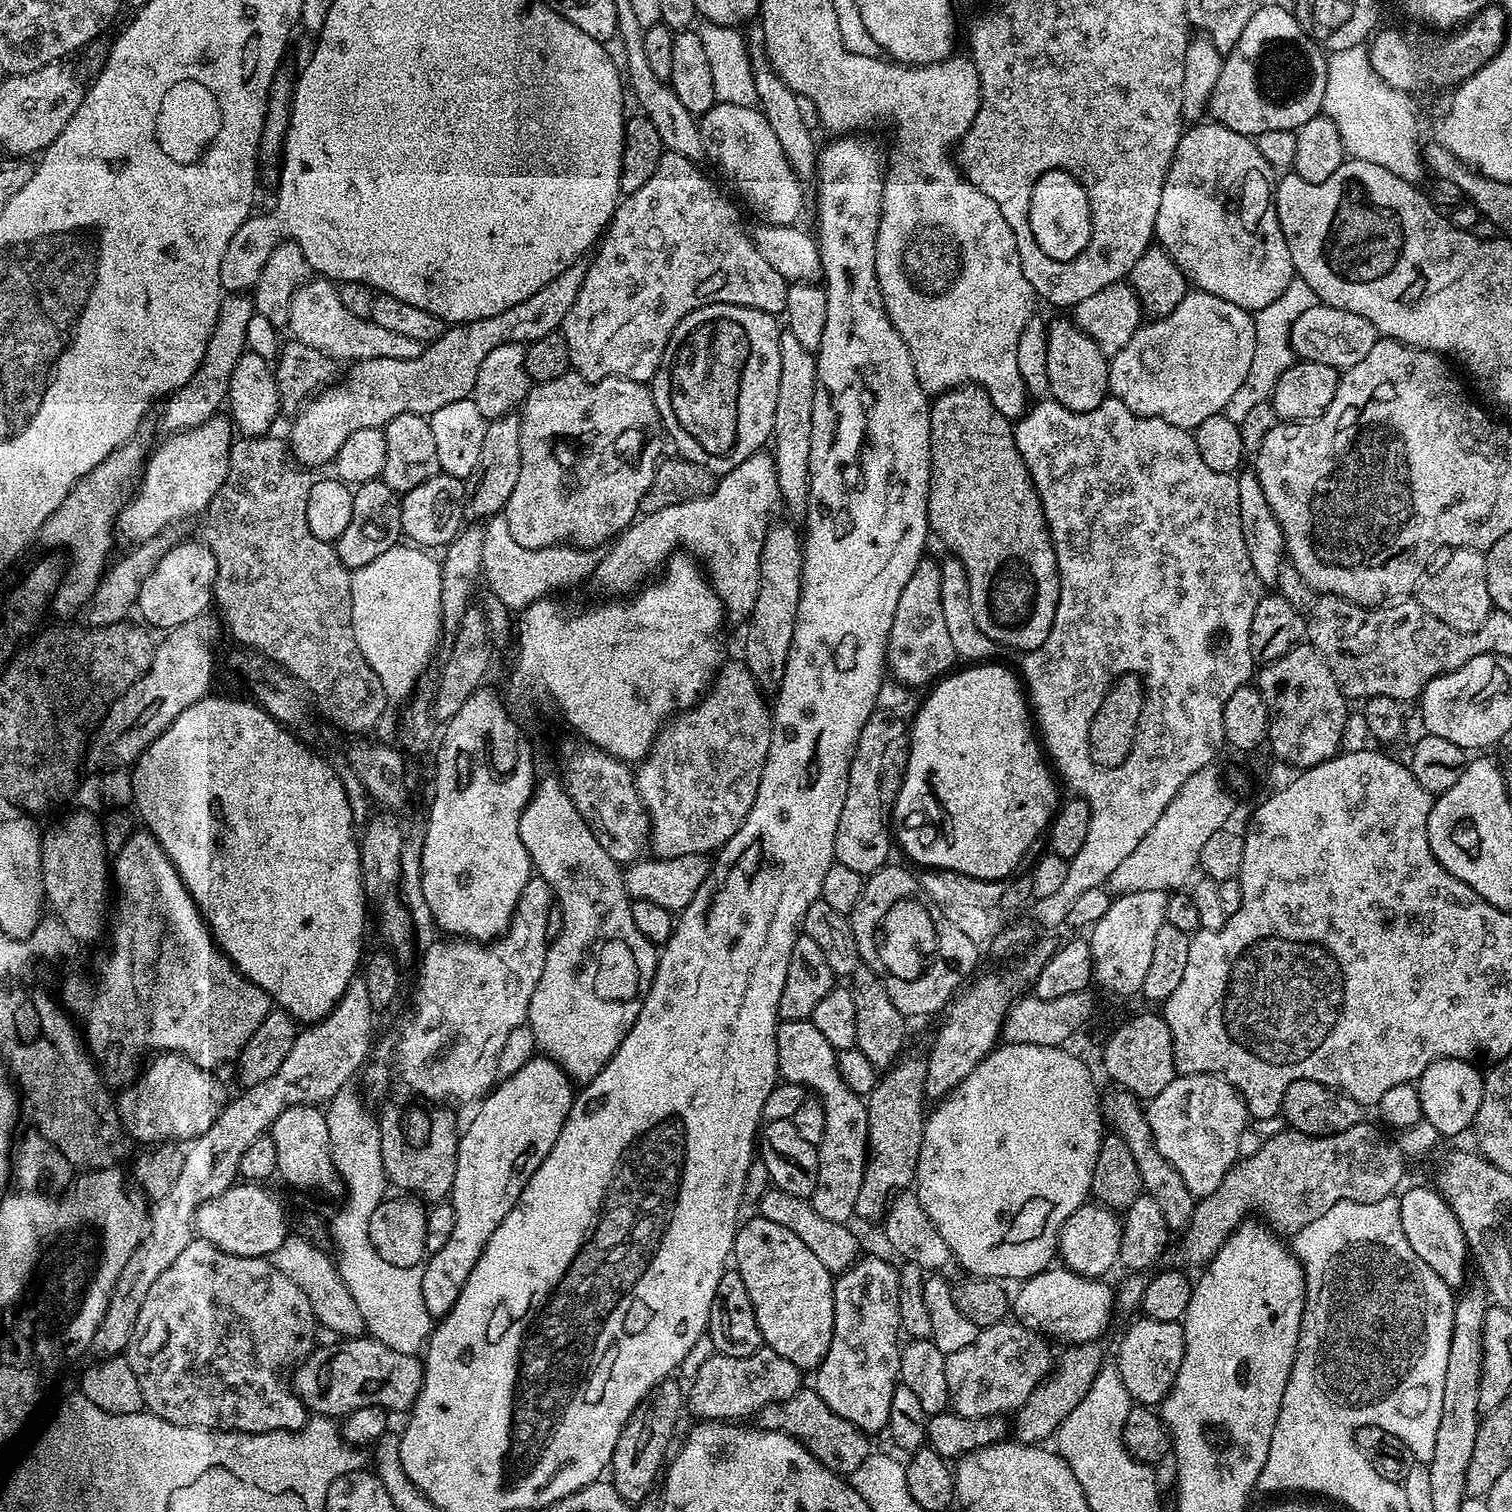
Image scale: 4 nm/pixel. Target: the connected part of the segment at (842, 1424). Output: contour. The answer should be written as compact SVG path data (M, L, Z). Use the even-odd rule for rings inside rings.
M808 1386L801 1387L800 1391L782 1402L765 1406L758 1414L758 1424L766 1430L781 1432L802 1442L802 1446L806 1446L806 1450L810 1450L824 1468L845 1478L851 1477L852 1472L858 1470L858 1466L862 1466L870 1455L866 1433L846 1422L846 1418L838 1418L838 1414L834 1414L834 1410L830 1410L820 1395Z

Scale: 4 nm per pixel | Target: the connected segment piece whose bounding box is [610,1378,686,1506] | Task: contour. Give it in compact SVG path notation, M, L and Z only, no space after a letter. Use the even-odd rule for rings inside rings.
M669 1378L660 1383L646 1399L637 1406L634 1414L626 1422L622 1434L618 1438L618 1446L614 1446L612 1463L610 1465L610 1482L618 1490L618 1494L627 1504L633 1506L643 1504L649 1499L652 1487L657 1487L658 1481L662 1476L662 1469L669 1459L670 1451L668 1447L672 1444L672 1435L676 1432L676 1423L680 1420L680 1411L683 1413L686 1408L686 1392L680 1389L681 1381L676 1378Z

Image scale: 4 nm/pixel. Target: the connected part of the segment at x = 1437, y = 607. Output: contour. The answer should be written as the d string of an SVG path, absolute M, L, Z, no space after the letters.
M1453 548L1445 556L1448 557L1416 585L1414 598L1423 608L1430 610L1438 622L1446 622L1446 626L1459 632L1476 632L1494 611L1490 590L1486 586L1485 553L1475 548Z

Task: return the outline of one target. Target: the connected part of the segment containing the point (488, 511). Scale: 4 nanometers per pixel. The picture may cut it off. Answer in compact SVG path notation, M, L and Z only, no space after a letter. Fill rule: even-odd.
M516 414L500 416L488 421L486 438L482 438L482 455L474 474L470 474L464 486L464 510L473 521L484 522L503 513L514 486L518 486L518 474L522 470L522 450L520 449L520 417Z

